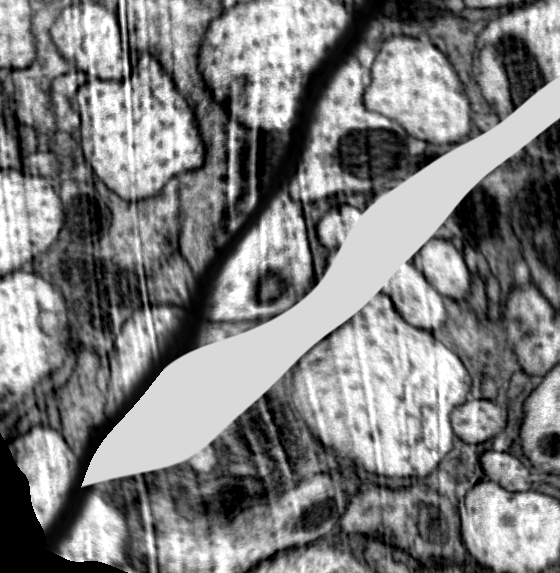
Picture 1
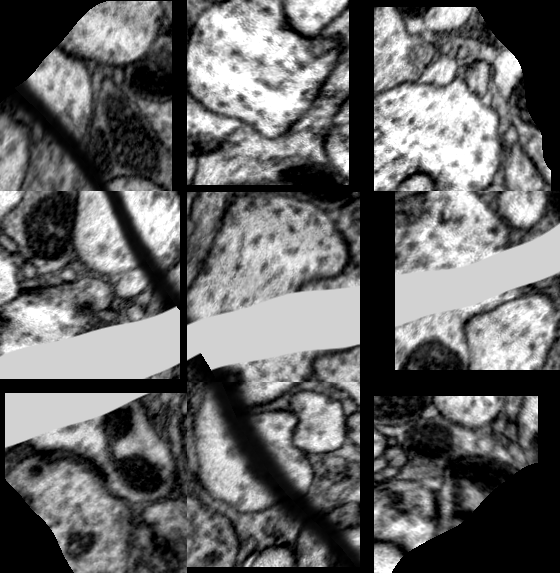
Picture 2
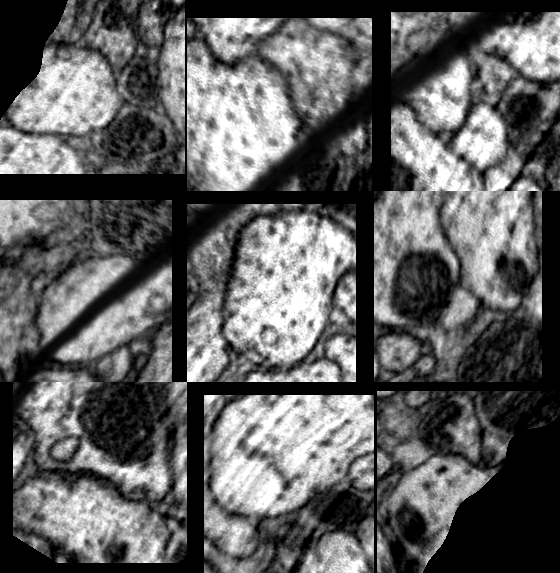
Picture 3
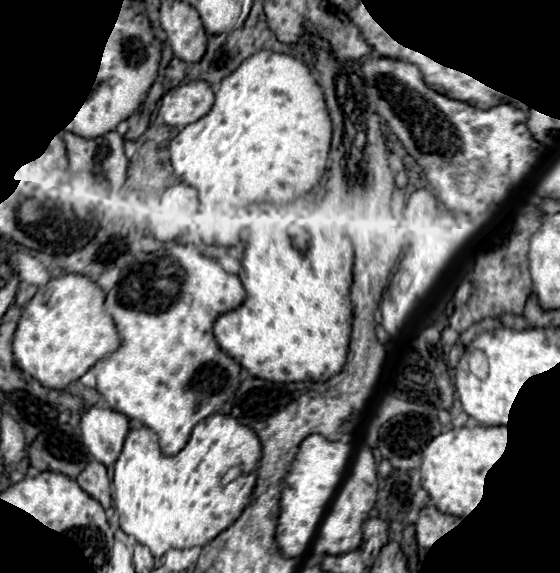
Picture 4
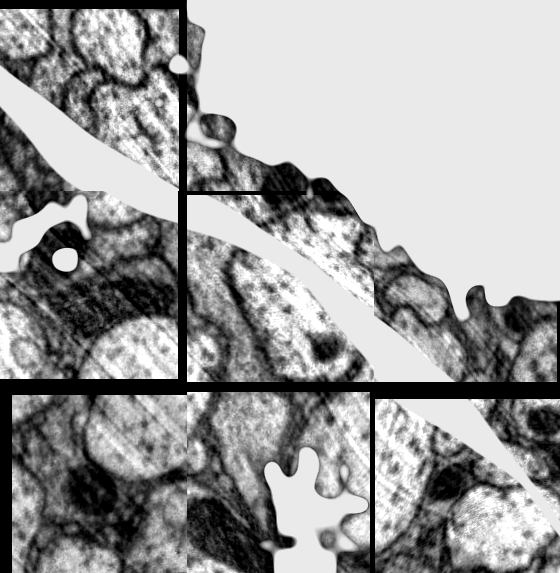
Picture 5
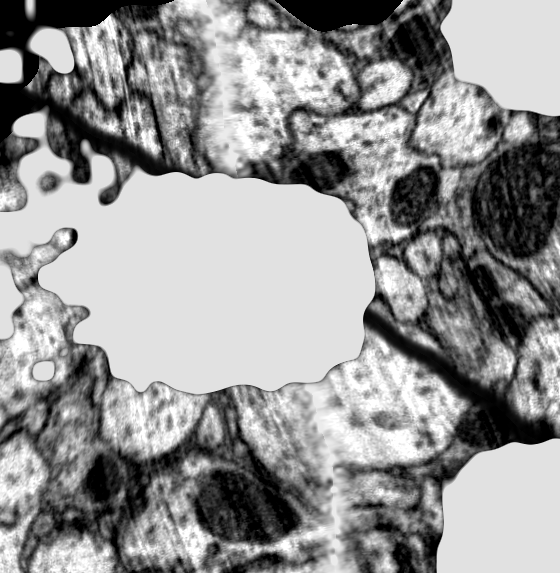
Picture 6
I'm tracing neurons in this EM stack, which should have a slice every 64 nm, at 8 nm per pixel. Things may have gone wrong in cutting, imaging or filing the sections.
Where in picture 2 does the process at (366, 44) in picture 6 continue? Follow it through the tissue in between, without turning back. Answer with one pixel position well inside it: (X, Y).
(522, 177)

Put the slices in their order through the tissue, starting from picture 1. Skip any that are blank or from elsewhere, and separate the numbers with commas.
1, 2, 4, 5, 6, 3

